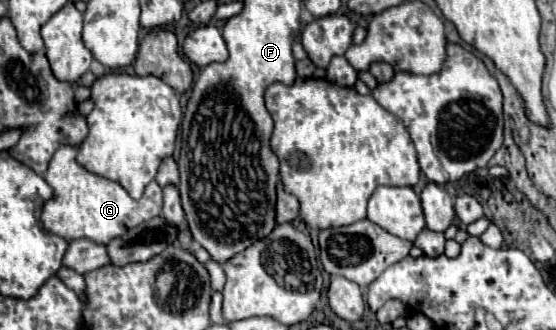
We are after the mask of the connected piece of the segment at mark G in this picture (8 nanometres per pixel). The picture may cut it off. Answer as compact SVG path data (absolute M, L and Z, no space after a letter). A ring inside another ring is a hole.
M61 145L53 155L49 169L45 171L45 181L53 187L53 197L45 203L41 211L41 223L49 233L61 235L67 241L73 239L91 239L95 243L107 245L109 241L125 235L129 229L135 229L143 221L157 217L163 205L161 187L153 181L139 201L131 199L129 193L115 181L89 173L77 163L77 147Z

